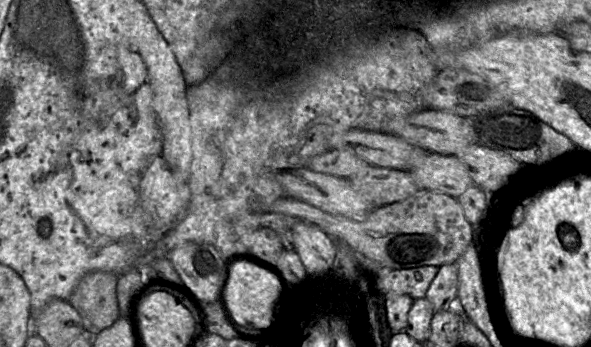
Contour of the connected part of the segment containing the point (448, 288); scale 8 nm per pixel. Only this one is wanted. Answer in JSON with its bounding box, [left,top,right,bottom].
[425,262,457,314]

